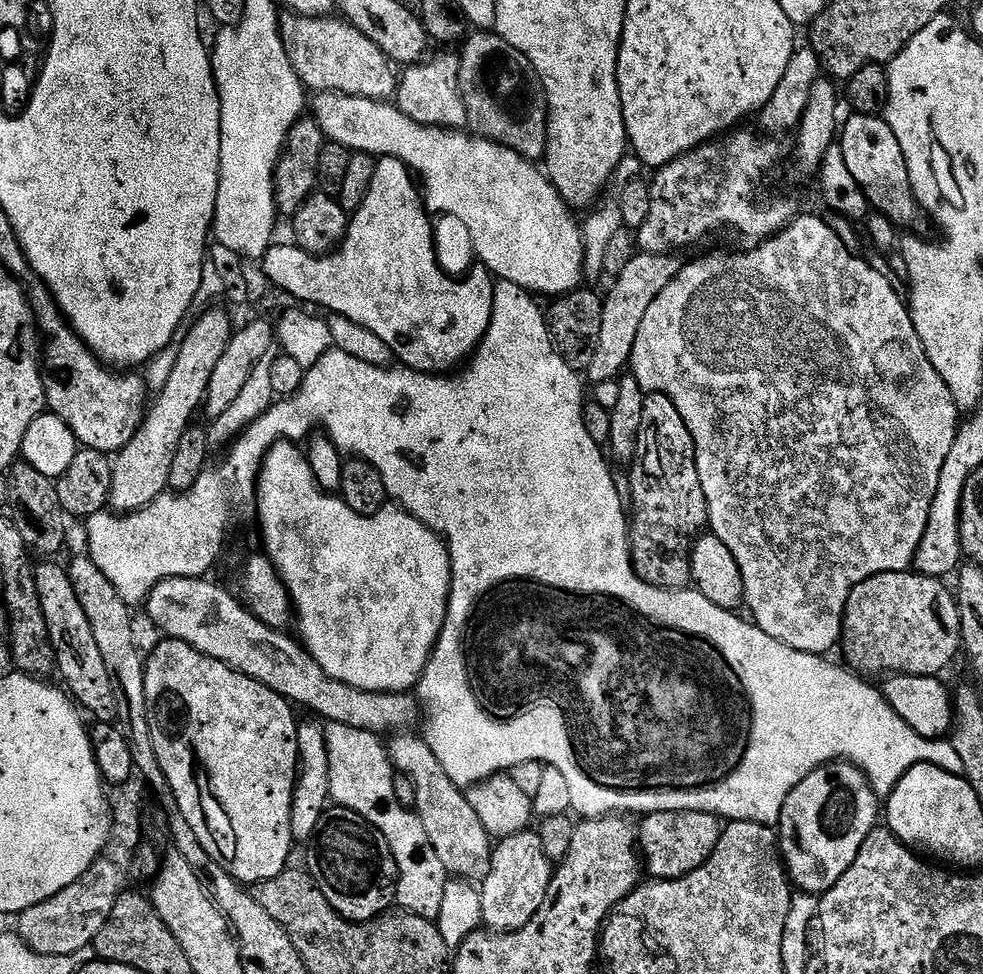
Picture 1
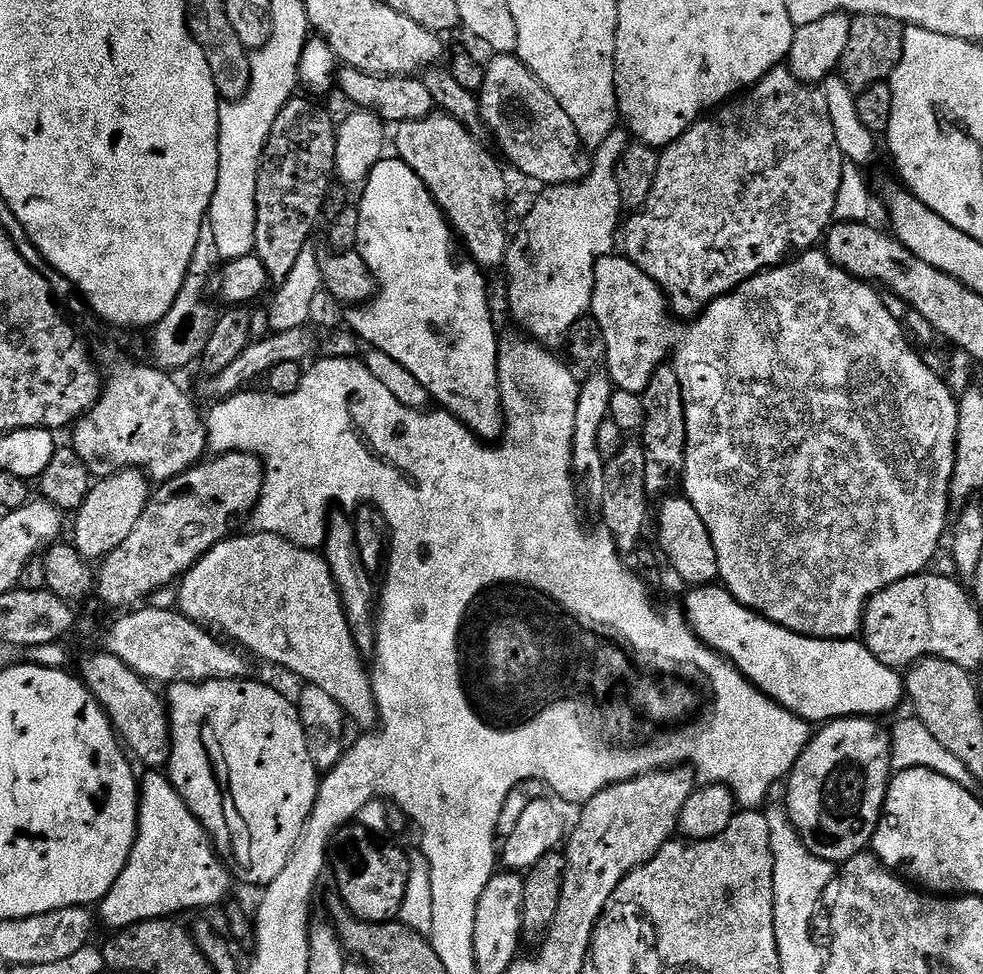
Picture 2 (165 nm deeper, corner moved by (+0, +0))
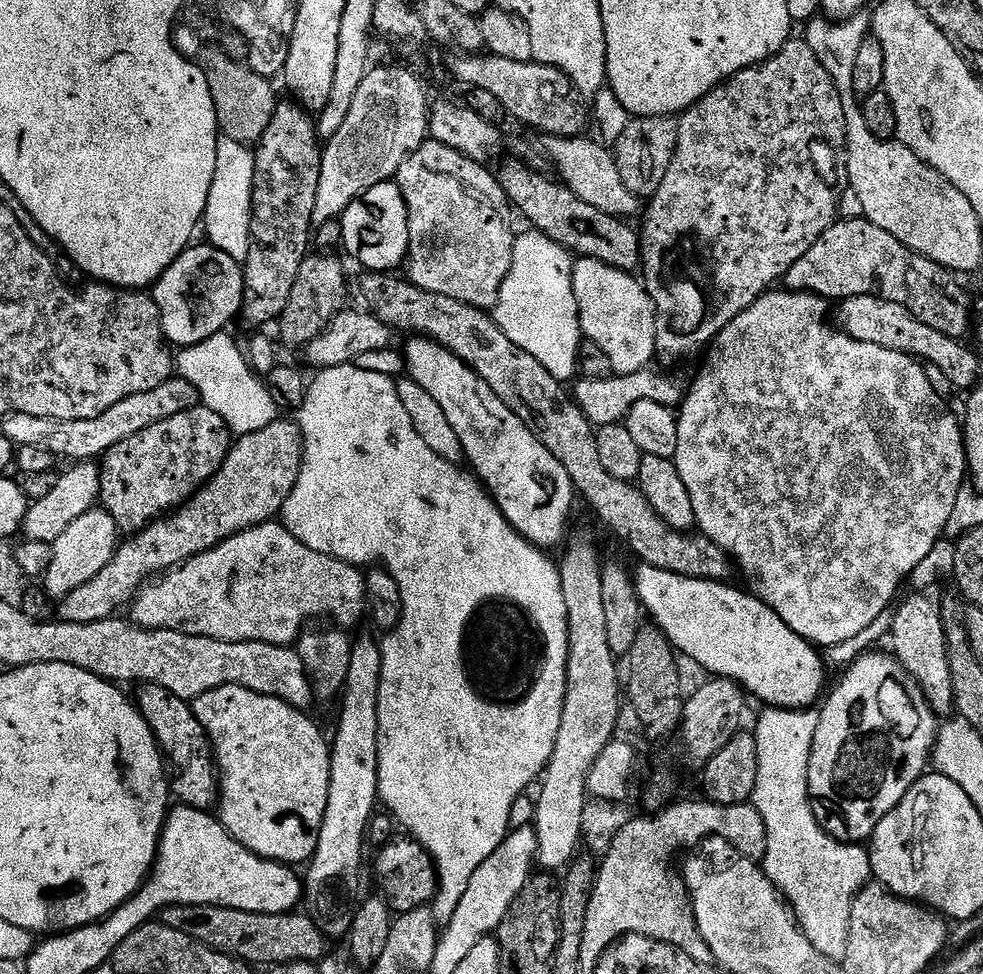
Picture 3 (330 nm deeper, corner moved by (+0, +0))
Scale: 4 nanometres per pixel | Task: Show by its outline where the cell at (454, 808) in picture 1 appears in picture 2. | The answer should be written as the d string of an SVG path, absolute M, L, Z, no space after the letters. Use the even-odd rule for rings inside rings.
M253 531L251 535L233 535L221 540L183 573L178 587L178 611L198 625L221 628L229 636L229 641L237 640L232 642L241 649L249 648L254 655L301 676L308 684L326 690L326 694L330 694L330 698L342 706L345 717L364 728L360 730L375 729L378 717L372 677L366 667L365 657L357 650L350 634L340 592L336 589L332 571L323 555L310 548L294 546L286 538L274 534Z

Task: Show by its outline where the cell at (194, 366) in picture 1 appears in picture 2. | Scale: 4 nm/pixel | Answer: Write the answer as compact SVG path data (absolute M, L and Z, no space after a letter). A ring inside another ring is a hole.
M139 468L115 472L112 476L97 479L91 485L84 504L75 513L76 529L71 536L85 560L99 562L122 546L126 538L130 538L130 530L138 526L138 518L142 518L142 510L146 510L149 495L150 481Z

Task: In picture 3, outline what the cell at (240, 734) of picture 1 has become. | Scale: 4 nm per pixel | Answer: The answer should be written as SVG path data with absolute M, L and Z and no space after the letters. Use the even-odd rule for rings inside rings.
M227 684L215 688L191 701L191 705L212 741L220 782L218 819L225 830L239 844L264 860L275 860L277 864L289 866L307 865L318 846L322 818L326 818L332 761L329 737L320 733L319 726L308 717L307 711L292 708L278 698L242 686Z

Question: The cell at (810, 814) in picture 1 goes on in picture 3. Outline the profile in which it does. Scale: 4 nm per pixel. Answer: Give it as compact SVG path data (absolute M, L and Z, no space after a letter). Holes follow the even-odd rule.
M880 650L869 651L867 654L861 655L860 659L855 660L845 671L848 673L841 678L840 685L832 693L830 693L831 691L827 693L827 696L829 695L828 701L826 701L826 696L823 701L824 708L819 709L818 730L814 730L814 746L810 750L808 796L812 800L814 818L826 830L826 834L830 834L835 840L841 840L844 844L863 845L865 842L871 841L872 835L875 834L875 828L882 822L882 818L890 814L902 802L902 798L906 797L910 786L914 786L914 782L918 782L921 776L925 775L930 764L932 749L936 747L938 735L938 717L926 702L924 692L918 686L918 682L914 682L914 678L910 678L906 669L896 661L895 655L883 656L882 653L876 651Z

